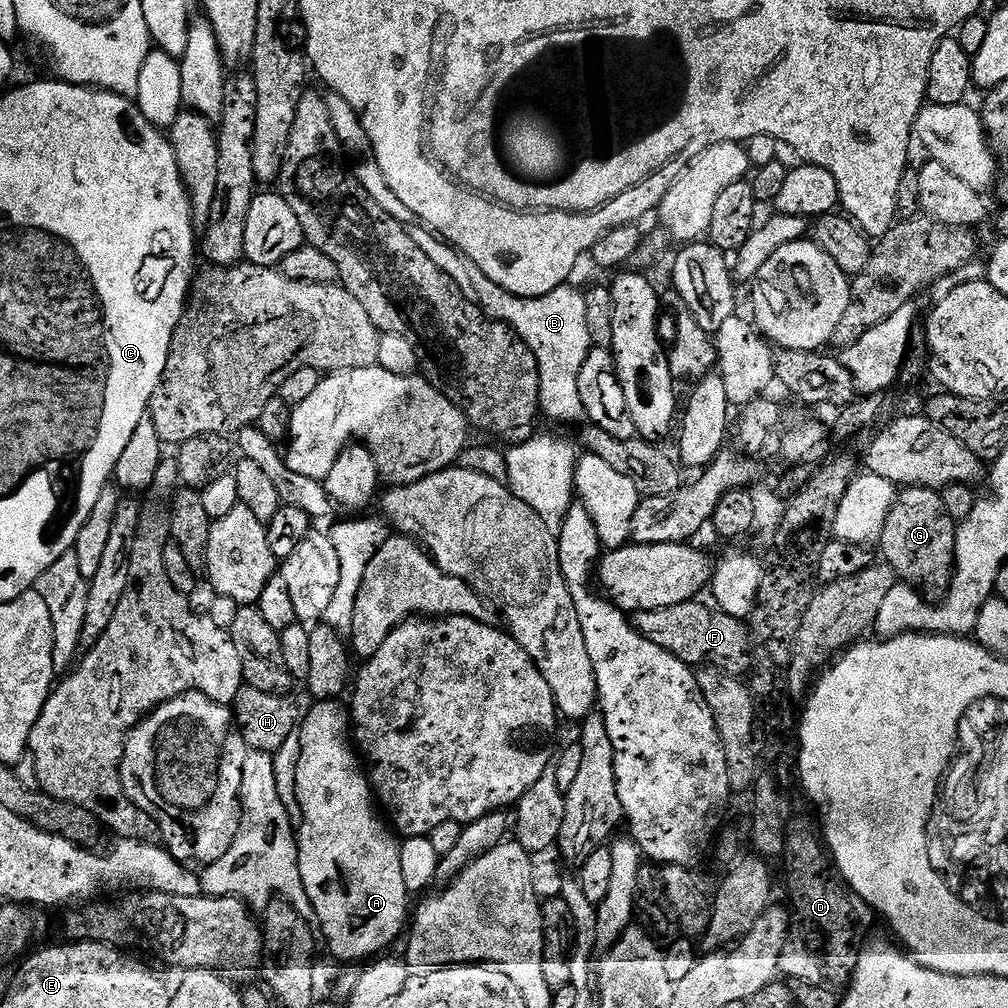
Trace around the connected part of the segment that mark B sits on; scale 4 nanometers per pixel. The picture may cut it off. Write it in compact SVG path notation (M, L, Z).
M468 266L466 273L474 286L475 303L480 305L484 315L513 328L522 338L524 348L536 360L536 370L540 375L541 413L564 424L571 420L583 421L585 415L582 398L578 398L578 374L582 362L586 362L594 347L586 318L585 293L573 286L565 286L543 294L517 294L490 282L482 270Z

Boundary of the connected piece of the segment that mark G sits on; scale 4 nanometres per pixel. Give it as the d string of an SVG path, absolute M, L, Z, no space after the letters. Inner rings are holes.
M904 486L900 497L891 501L886 526L882 530L878 547L883 559L896 572L903 583L922 589L928 598L940 598L952 585L956 566L957 521L946 514L943 495L934 488Z

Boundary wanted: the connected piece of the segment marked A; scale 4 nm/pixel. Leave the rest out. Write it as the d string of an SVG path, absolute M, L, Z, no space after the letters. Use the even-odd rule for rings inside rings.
M322 700L311 705L313 708L309 710L308 717L305 720L303 717L298 728L300 757L296 763L296 793L300 803L300 873L306 894L316 911L315 923L318 928L320 924L324 940L337 956L337 961L356 960L359 956L372 958L383 953L380 951L387 944L394 943L399 936L401 939L410 916L410 893L406 890L406 882L402 882L400 869L400 844L393 829L376 817L378 808L374 803L372 786L354 751L350 739L350 716L342 705L334 700Z

